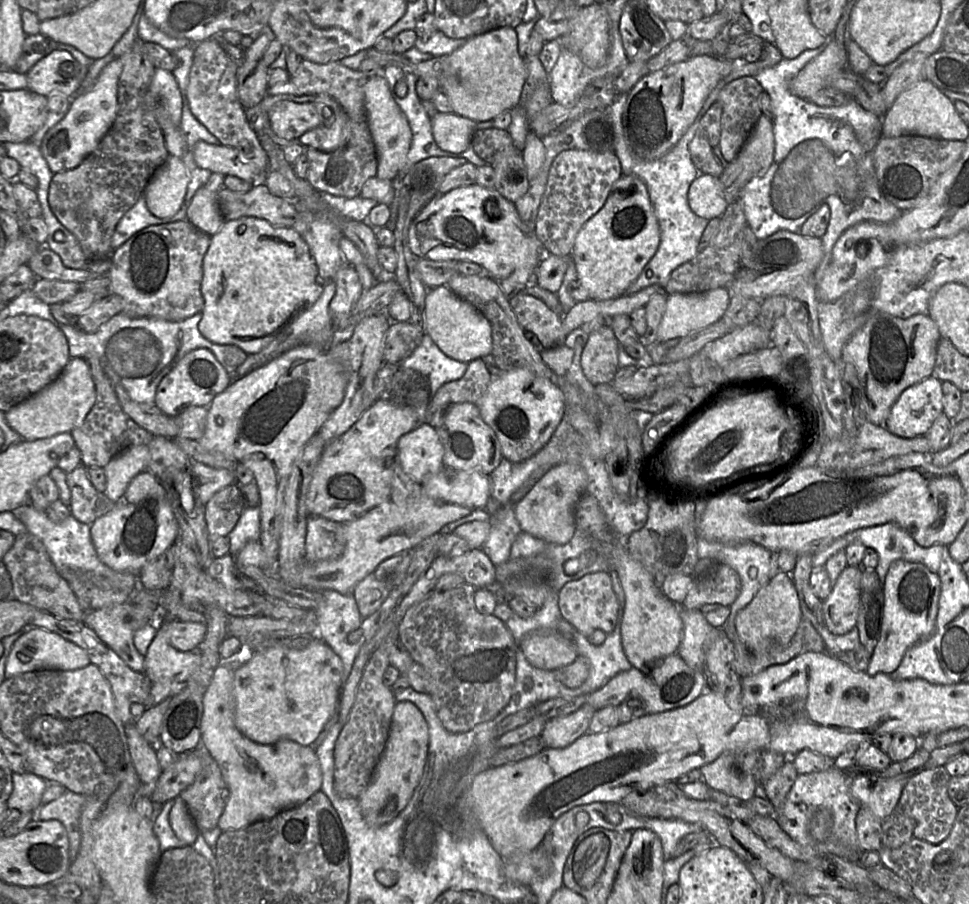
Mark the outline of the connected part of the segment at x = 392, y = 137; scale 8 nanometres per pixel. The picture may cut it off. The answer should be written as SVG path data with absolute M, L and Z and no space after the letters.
M383 75L368 77L364 91L367 122L378 160L376 176L382 180L395 181L401 173L401 168L411 146L411 128L405 114L395 102L388 82Z

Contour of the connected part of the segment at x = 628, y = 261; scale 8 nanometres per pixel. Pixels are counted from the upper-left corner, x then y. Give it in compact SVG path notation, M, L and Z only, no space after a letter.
M622 175L613 183L603 207L578 232L570 257L589 299L606 301L624 295L659 244L659 224L645 183L638 177Z

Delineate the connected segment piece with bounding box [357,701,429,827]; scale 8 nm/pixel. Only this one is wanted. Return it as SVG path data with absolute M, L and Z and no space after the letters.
M410 701L396 702L384 752L368 786L357 798L362 815L370 826L388 824L407 805L422 777L428 743L428 725L421 711Z

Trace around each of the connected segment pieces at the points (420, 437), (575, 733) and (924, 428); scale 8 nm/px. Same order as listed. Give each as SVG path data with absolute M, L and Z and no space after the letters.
M420 423L402 435L397 444L397 459L403 470L416 482L440 472L444 447L438 431L427 423Z
M584 704L571 714L548 720L540 734L545 748L565 748L573 743L588 732L595 712L591 705Z
M932 375L902 392L892 405L885 426L903 438L925 436L942 412L942 381Z

